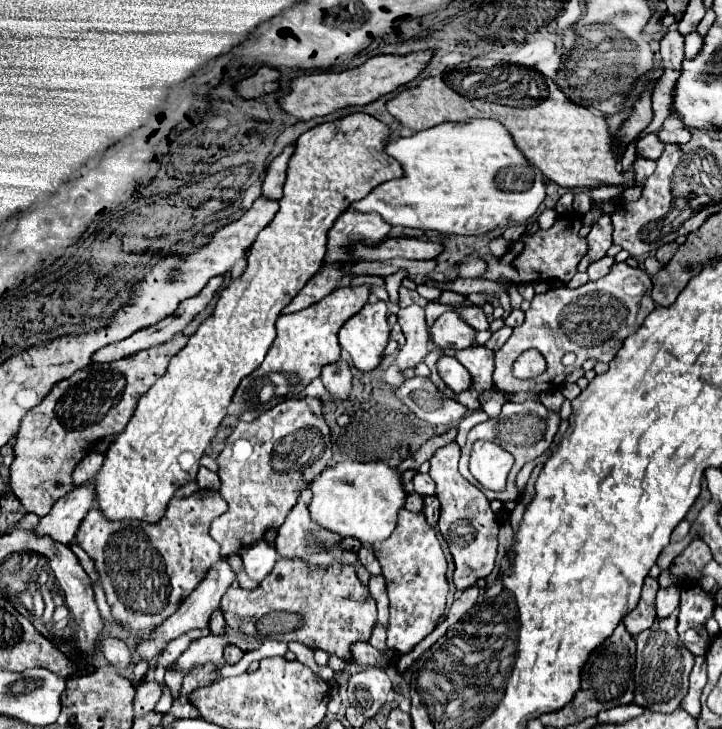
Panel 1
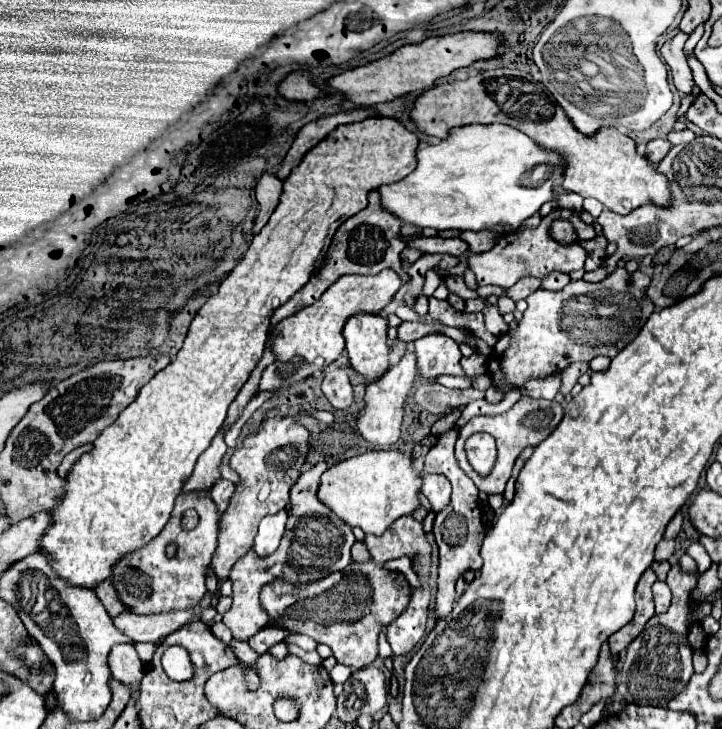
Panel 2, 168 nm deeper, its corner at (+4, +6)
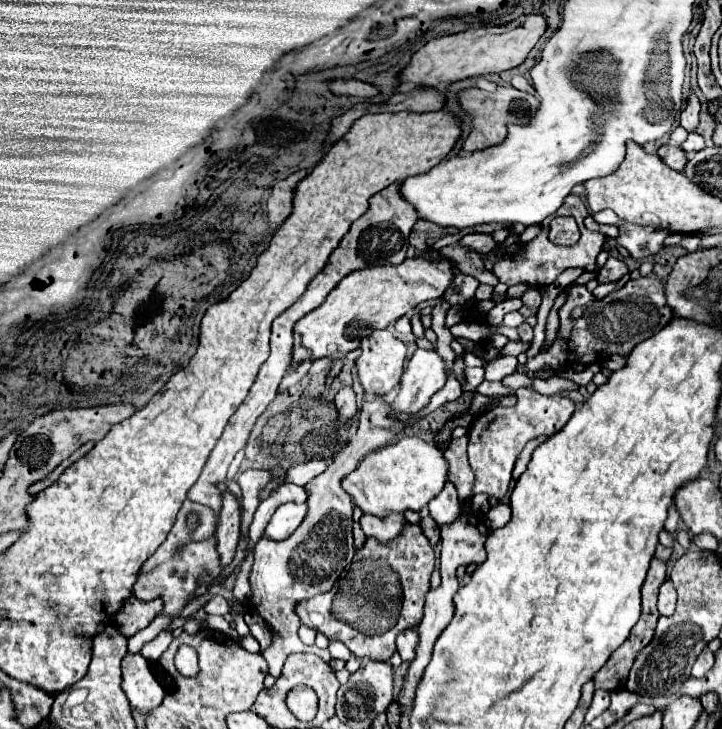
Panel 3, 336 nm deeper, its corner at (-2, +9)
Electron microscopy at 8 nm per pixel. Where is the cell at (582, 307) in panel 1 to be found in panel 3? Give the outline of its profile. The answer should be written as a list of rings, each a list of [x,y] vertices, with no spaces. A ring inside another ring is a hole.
[[[645,276],[637,280],[627,280],[627,284],[619,290],[613,290],[605,298],[597,300],[591,290],[583,284],[571,284],[565,288],[565,302],[559,308],[559,330],[555,334],[553,344],[543,348],[537,356],[529,358],[525,364],[519,364],[517,370],[537,372],[537,370],[553,370],[559,372],[563,368],[571,368],[573,364],[593,364],[603,362],[611,354],[627,356],[639,342],[657,334],[673,316],[673,310],[665,302],[663,282],[657,276]],[[575,308],[585,308],[581,318],[573,318],[571,312]]]

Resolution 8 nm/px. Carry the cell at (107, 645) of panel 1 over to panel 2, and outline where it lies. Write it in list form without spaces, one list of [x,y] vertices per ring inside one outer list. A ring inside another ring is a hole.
[[[115,645],[115,649],[109,653],[109,669],[113,679],[123,683],[131,691],[141,689],[141,679],[145,671],[143,661],[139,659],[133,645]]]

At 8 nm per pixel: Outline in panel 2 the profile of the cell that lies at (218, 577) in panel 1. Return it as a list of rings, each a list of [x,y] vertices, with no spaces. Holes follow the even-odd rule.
[[[289,417],[267,419],[261,423],[255,435],[247,435],[243,447],[235,449],[231,457],[231,469],[241,477],[235,495],[219,521],[219,545],[213,555],[211,569],[217,573],[217,579],[227,579],[229,569],[237,559],[241,559],[251,547],[257,535],[259,521],[265,515],[279,513],[289,503],[289,491],[299,477],[299,467],[305,463],[309,451],[309,433],[305,427],[295,423]]]

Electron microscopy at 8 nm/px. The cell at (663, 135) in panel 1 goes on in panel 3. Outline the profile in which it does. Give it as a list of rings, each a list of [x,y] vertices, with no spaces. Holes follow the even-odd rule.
[[[691,132],[689,136],[687,136],[687,140],[681,144],[681,148],[685,150],[685,152],[697,152],[697,150],[701,150],[705,146],[705,140],[703,140],[703,136],[699,134],[699,132]]]

